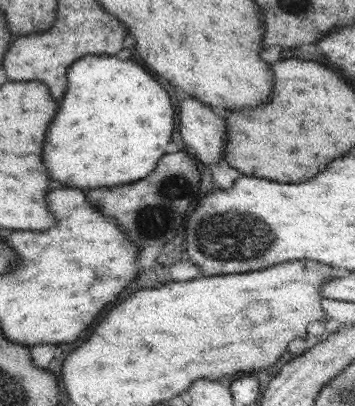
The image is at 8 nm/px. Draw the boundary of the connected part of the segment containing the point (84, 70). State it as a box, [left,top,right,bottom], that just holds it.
[44,55,174,191]

